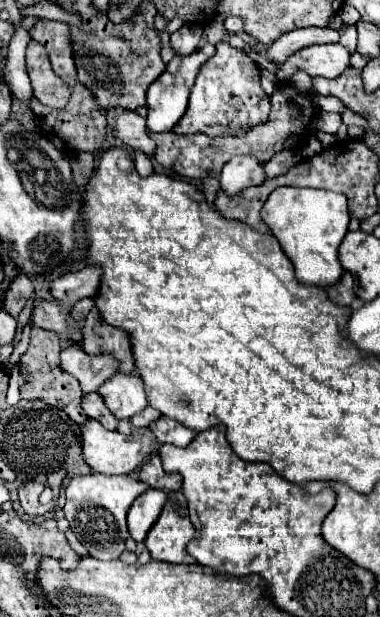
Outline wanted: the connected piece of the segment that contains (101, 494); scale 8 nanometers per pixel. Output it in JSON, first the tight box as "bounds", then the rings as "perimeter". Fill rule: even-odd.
{"bounds":[63,474,149,560],"perimeter":[[[89,474],[77,476],[65,488],[67,502],[63,506],[65,518],[69,520],[71,530],[79,538],[79,542],[87,548],[93,558],[99,560],[115,560],[125,550],[127,532],[127,510],[133,500],[149,490],[141,480],[133,480],[131,476],[105,476],[105,474]]]}

